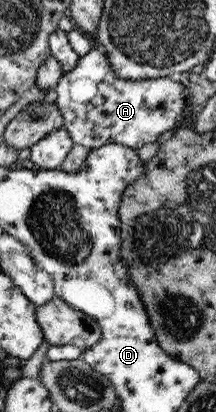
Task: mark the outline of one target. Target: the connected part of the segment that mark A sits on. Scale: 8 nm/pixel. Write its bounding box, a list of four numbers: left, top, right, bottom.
[52,45,188,149]

